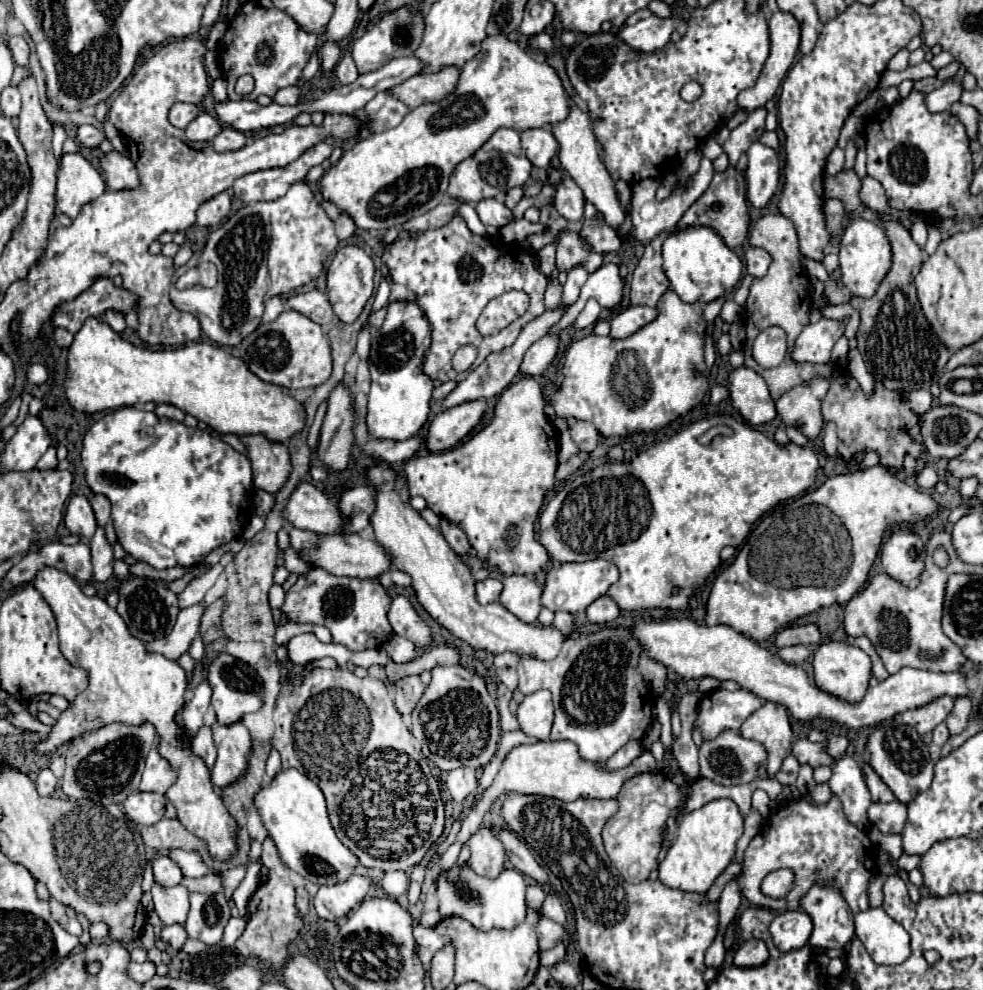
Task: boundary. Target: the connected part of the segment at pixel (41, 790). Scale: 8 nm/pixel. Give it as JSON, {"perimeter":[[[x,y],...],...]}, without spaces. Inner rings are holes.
{"perimeter":[[[48,768],[40,770],[40,774],[36,778],[36,788],[38,788],[38,794],[40,796],[50,796],[54,792],[56,784],[58,784],[58,778]]]}

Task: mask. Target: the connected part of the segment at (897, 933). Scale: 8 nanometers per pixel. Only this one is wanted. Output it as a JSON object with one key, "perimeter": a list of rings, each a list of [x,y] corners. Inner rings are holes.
{"perimeter":[[[868,908],[854,918],[856,936],[876,964],[902,964],[910,956],[910,934],[882,908]]]}

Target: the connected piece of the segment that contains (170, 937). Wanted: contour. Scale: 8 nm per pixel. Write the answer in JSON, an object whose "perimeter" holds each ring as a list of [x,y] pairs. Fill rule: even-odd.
{"perimeter":[[[174,924],[174,926],[164,926],[164,928],[162,928],[162,940],[168,940],[170,948],[172,948],[174,952],[180,952],[182,946],[186,944],[188,936],[186,936],[184,926]]]}

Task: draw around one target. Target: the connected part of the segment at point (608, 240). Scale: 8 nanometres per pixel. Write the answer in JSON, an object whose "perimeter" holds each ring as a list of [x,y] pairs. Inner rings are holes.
{"perimeter":[[[586,201],[584,207],[584,222],[580,234],[590,242],[590,246],[594,248],[594,252],[604,254],[604,252],[618,250],[622,246],[622,240],[618,238],[618,234],[610,226],[598,222],[596,215],[597,210],[595,207]]]}

